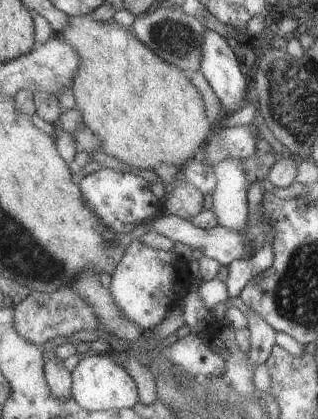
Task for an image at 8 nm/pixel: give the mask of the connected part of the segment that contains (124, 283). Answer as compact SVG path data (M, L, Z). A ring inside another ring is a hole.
M133 239L113 271L109 289L115 303L129 321L135 321L143 329L152 329L165 319L173 305L182 302L194 275L194 268L173 249L153 249Z

